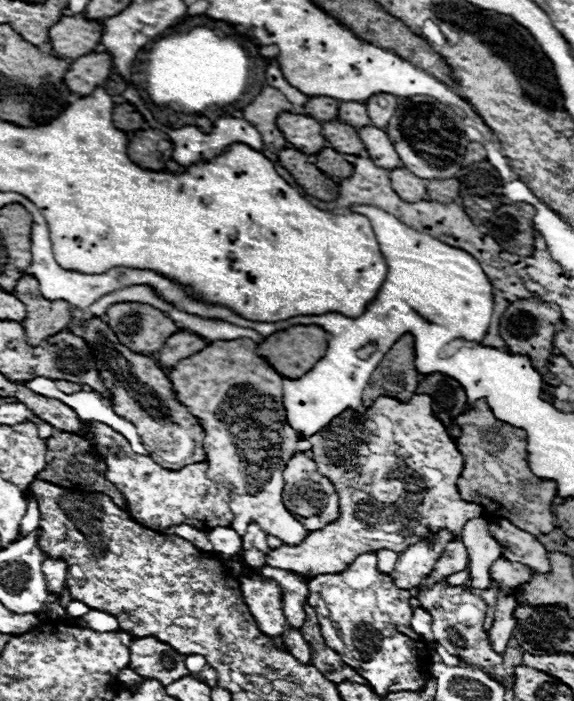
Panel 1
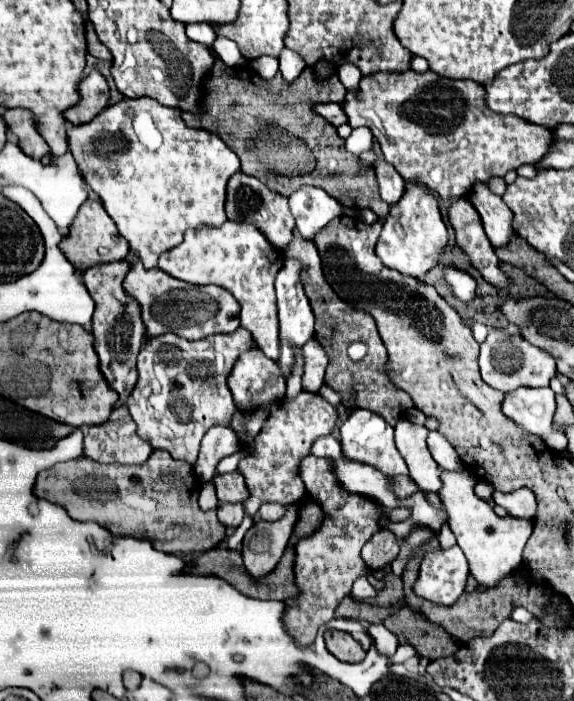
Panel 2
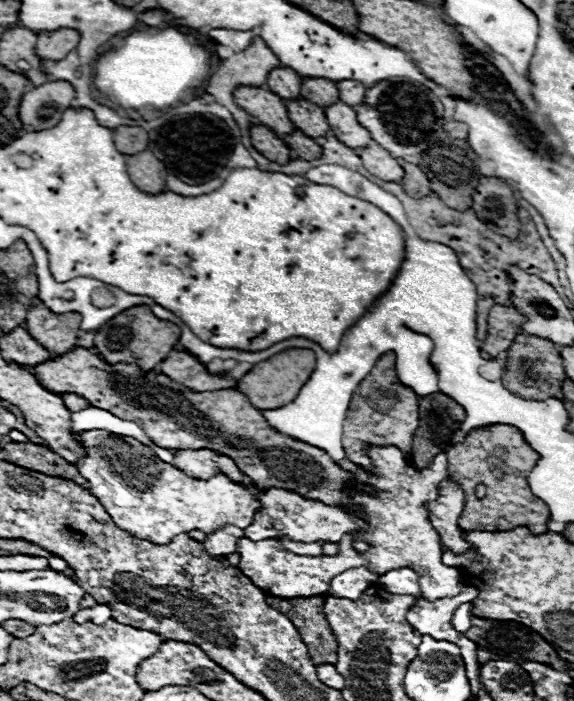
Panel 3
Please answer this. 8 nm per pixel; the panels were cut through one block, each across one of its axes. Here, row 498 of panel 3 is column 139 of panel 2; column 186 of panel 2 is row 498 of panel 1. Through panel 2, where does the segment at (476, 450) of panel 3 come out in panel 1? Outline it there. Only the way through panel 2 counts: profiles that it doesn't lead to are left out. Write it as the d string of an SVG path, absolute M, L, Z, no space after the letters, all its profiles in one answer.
M484 398L476 400L472 410L460 414L456 424L462 428L462 436L456 440L456 446L464 458L464 470L458 482L460 496L482 506L486 520L508 518L514 526L536 538L552 532L556 528L556 518L550 512L550 506L556 496L556 482L538 478L530 470L526 460L526 432L498 420Z

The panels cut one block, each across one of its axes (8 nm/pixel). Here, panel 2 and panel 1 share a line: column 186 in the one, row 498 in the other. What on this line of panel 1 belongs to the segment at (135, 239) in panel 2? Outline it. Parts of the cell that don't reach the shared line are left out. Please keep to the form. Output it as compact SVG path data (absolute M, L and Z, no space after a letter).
M88 422L88 432L84 438L96 446L108 464L106 478L124 494L128 510L138 524L144 524L152 530L162 530L172 524L190 524L198 530L212 530L216 526L232 524L232 510L228 508L230 490L222 484L214 484L206 478L206 462L194 462L182 470L166 470L158 466L150 456L132 452L128 440L112 430L110 426Z

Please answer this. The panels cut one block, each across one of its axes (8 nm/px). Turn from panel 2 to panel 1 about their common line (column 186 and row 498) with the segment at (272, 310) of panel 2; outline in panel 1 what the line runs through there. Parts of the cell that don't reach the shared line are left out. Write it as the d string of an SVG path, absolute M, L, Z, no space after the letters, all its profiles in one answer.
M250 338L240 340L216 340L202 348L198 354L192 354L180 360L170 372L168 378L172 382L172 392L176 400L188 408L188 412L200 422L204 428L204 452L206 452L206 478L224 486L230 486L234 492L230 494L230 508L234 512L232 528L244 536L250 522L256 522L266 534L280 538L284 544L294 546L300 544L306 536L306 528L284 508L282 490L284 476L282 470L296 454L298 434L288 426L286 410L282 404L282 376L256 354L258 344Z

